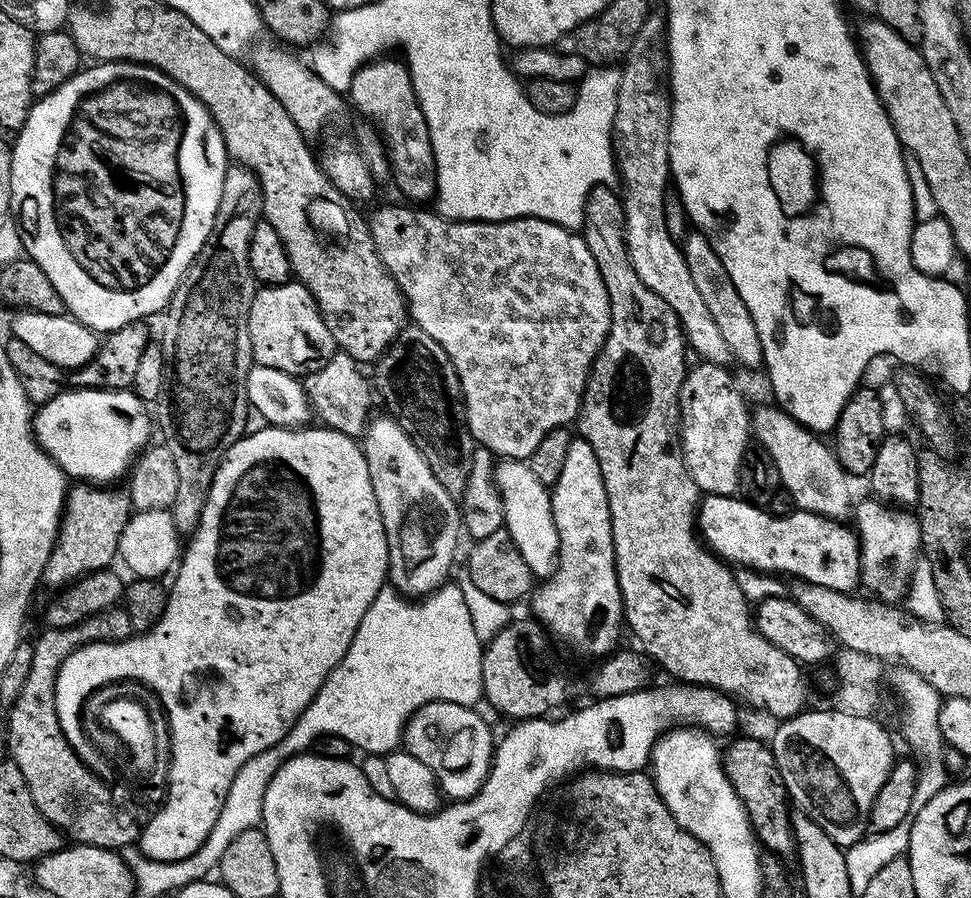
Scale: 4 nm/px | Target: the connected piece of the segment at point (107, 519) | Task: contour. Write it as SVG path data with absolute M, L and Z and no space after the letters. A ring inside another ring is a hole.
M76 482L69 487L64 498L64 515L60 532L44 567L43 587L63 589L100 568L109 567L117 559L119 536L133 511L132 499L127 491L103 492L95 483Z

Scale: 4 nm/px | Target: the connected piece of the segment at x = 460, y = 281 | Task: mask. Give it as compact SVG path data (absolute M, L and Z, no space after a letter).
M420 206L404 207L408 208L380 208L373 216L367 217L368 229L372 232L372 241L380 261L402 290L411 323L426 334L430 334L430 338L434 338L434 342L438 342L442 350L446 350L450 362L456 367L458 382L464 395L464 409L468 412L470 434L476 439L477 445L488 448L496 458L527 461L546 434L555 428L571 425L575 421L577 414L580 413L592 364L603 350L604 343L608 341L612 315L602 274L598 274L598 262L594 262L594 254L590 254L583 235L533 216L499 222L446 220L435 211L424 212L428 210Z

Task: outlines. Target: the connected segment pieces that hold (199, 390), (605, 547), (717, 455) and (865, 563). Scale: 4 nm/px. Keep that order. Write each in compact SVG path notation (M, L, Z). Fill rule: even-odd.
M233 163L226 170L226 178L222 182L222 198L218 206L218 214L214 218L212 232L208 235L208 240L202 246L202 250L192 259L191 266L189 266L186 274L180 280L180 285L176 288L176 293L173 294L172 300L168 303L168 307L162 316L162 319L164 319L164 337L159 337L158 343L164 350L166 395L162 400L162 405L164 404L164 417L158 420L158 424L159 427L160 424L164 427L164 437L162 437L162 440L170 450L170 454L174 454L174 466L178 470L178 494L174 498L170 511L173 516L174 526L177 527L180 534L190 534L198 526L198 522L202 518L202 506L206 506L206 498L210 494L210 486L214 482L214 474L218 470L218 466L224 461L226 450L230 450L230 446L234 446L234 442L238 442L240 437L245 435L246 414L250 407L247 398L247 374L254 365L252 347L250 346L248 315L250 314L252 299L258 287L250 270L250 254L248 251L250 250L250 238L254 234L254 226L263 217L263 214L264 195L262 194L262 186L258 182L258 178L250 169Z
M572 439L562 474L551 485L550 495L560 552L552 575L531 593L531 615L559 643L561 640L578 652L603 658L617 647L616 639L620 628L622 632L624 619L624 599L618 586L606 486L590 442Z
M696 362L696 365L689 367L684 373L682 390L680 391L680 451L684 454L684 465L694 478L694 482L700 487L701 493L709 496L736 496L740 487L740 463L744 461L744 454L750 447L750 408L744 405L744 396L736 389L736 384L732 381L732 376L728 373L729 369L723 364L709 364L707 362Z
M875 498L867 499L861 504L859 501L854 508L854 531L860 538L860 584L866 591L873 592L877 601L903 601L922 550L920 521L908 513L911 511L897 510Z

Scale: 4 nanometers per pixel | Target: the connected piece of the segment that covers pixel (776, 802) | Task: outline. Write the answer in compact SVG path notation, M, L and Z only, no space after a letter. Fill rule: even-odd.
M746 736L736 739L722 754L724 772L728 781L735 788L743 805L747 808L747 816L761 845L778 856L791 857L795 853L793 842L791 807L781 771L774 760L771 747L756 738Z

